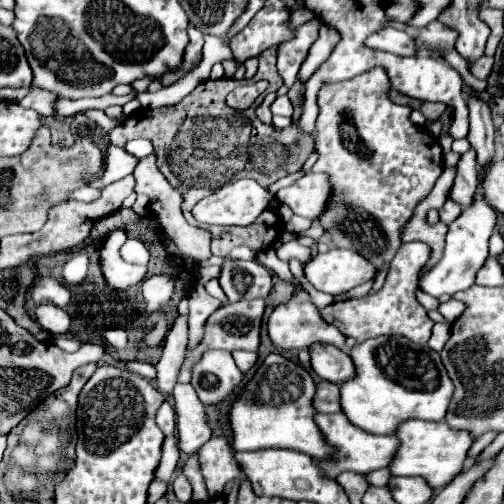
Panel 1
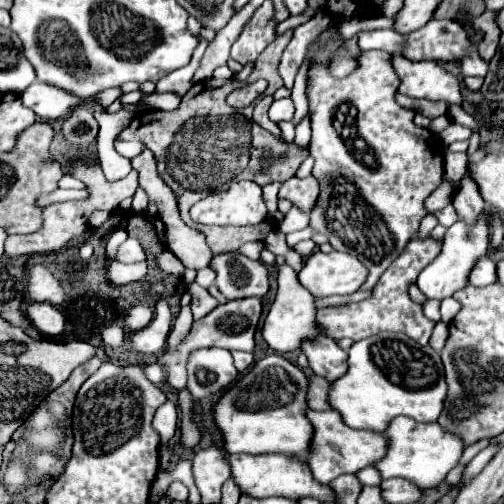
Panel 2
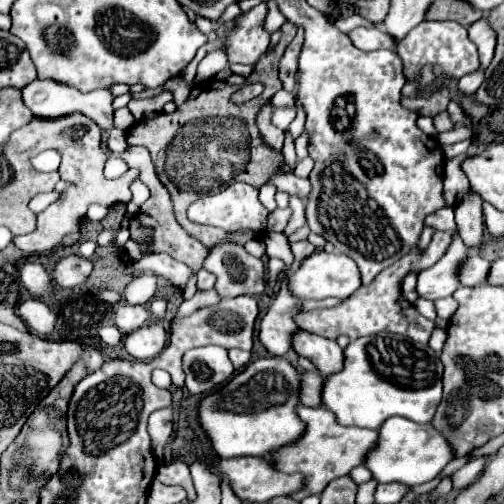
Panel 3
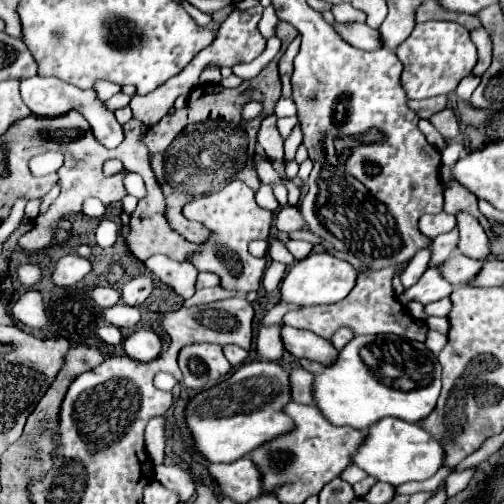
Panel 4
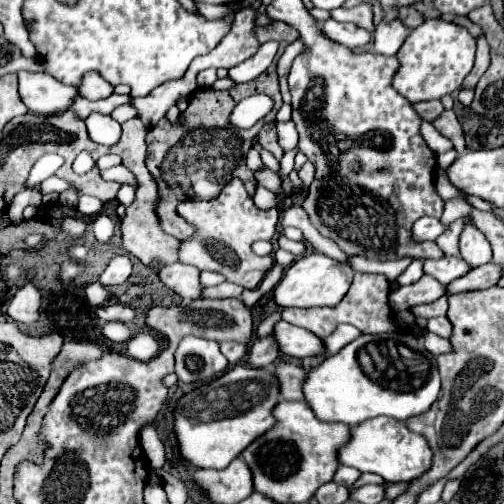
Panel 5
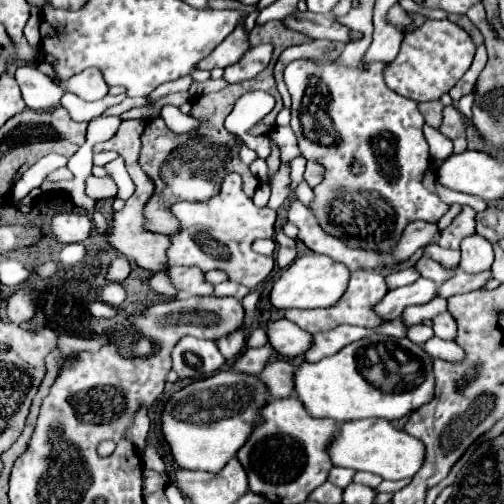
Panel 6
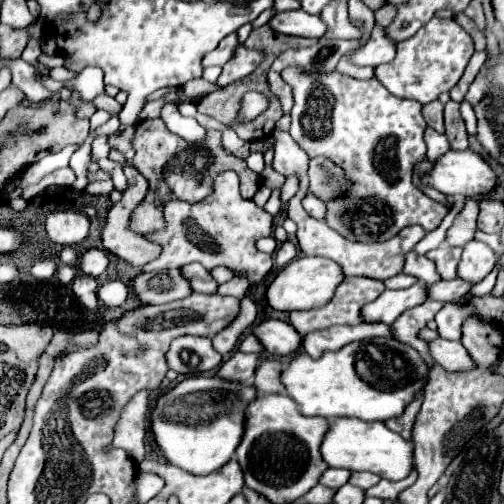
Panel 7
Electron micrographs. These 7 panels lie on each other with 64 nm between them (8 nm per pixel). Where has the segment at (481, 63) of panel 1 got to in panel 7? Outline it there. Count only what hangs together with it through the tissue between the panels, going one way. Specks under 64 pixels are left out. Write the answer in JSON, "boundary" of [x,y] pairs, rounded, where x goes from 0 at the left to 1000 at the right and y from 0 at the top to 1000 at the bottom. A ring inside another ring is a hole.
{"boundary":[[[857,36],[817,75],[790,87],[786,115],[770,127],[754,127],[746,135],[746,155],[774,187],[849,206],[865,198],[869,187],[893,183],[909,167],[937,107],[940,83],[913,48],[905,48],[901,40]]]}

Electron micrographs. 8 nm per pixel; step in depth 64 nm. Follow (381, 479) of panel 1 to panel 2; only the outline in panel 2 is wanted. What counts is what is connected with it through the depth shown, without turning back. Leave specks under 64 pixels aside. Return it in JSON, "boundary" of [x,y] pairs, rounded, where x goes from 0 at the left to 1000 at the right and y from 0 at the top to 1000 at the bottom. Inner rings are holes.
{"boundary":[[[738,925],[718,929],[718,937],[710,937],[706,948],[710,948],[718,960],[746,960],[746,964],[754,964],[754,956],[758,956],[754,944],[750,944],[750,933],[742,933]]]}

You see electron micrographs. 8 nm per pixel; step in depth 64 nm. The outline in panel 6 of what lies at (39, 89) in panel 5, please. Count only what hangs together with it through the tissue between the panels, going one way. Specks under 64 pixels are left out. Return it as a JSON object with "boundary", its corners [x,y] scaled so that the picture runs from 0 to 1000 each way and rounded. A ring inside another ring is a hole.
{"boundary":[[[44,127],[32,147],[28,147],[48,202],[56,214],[63,218],[91,218],[99,210],[119,206],[119,194],[127,187],[127,179],[119,171],[111,171],[111,163],[103,163],[91,147],[83,147],[75,135]]]}

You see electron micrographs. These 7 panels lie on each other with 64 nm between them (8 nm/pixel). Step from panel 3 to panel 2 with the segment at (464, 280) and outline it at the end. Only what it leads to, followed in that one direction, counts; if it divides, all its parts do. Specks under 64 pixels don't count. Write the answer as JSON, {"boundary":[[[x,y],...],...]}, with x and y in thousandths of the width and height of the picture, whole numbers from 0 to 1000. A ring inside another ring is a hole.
{"boundary":[[[952,512],[944,520],[944,532],[937,532],[937,548],[929,548],[929,563],[937,567],[968,567],[984,560],[984,520],[972,512]]]}

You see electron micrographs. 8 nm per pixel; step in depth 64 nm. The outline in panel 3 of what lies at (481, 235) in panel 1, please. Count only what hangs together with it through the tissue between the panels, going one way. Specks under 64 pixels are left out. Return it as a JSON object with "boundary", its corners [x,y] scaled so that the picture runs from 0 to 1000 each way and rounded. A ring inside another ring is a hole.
{"boundary":[[[901,460],[901,476],[889,492],[889,500],[869,516],[857,532],[833,540],[833,560],[825,567],[825,579],[841,595],[869,595],[897,587],[901,575],[909,571],[905,556],[905,536],[913,520],[933,504],[933,496],[921,488],[913,468]]]}

